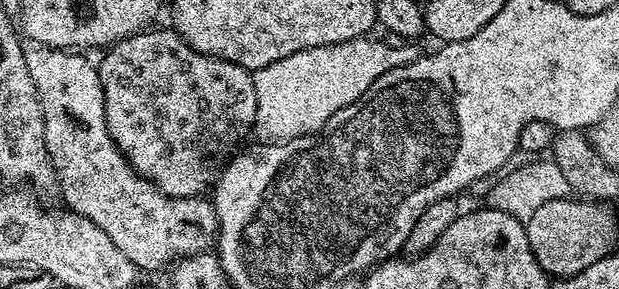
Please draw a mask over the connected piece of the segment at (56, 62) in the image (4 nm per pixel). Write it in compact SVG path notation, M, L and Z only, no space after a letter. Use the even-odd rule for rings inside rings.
M30 44L25 49L25 62L27 63L27 71L31 75L31 79L37 88L37 100L41 103L43 111L43 119L45 120L45 142L47 143L47 155L51 159L51 163L55 169L57 176L57 187L60 196L65 196L64 204L73 212L83 215L87 219L91 219L91 223L95 223L95 227L99 227L99 231L104 231L111 238L111 243L115 243L115 247L119 247L119 251L123 251L123 255L127 255L127 259L131 259L131 263L135 263L138 270L145 269L161 269L165 264L176 263L183 257L190 257L196 253L206 252L214 244L217 236L217 216L213 210L212 200L200 197L172 197L171 195L163 195L163 191L159 191L159 187L155 187L147 179L143 179L131 166L129 161L119 151L119 147L111 139L111 135L107 131L107 123L105 122L105 104L103 103L103 87L101 80L97 74L97 65L89 62L88 56L82 55L77 51L66 51L63 49L49 49L45 45Z

